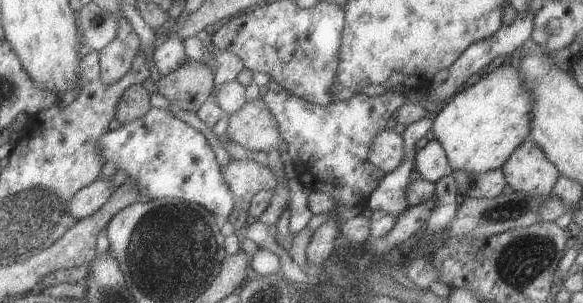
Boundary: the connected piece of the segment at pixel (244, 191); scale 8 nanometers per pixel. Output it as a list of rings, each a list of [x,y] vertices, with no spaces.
[[[231,158],[222,168],[225,180],[236,198],[236,206],[228,216],[228,222],[241,234],[252,220],[249,215],[251,200],[262,190],[275,190],[279,180],[270,166],[265,167],[249,159]]]

